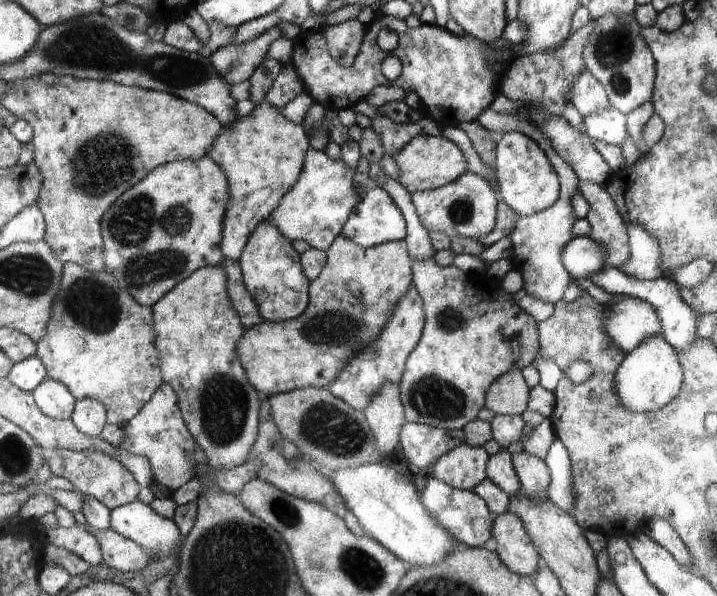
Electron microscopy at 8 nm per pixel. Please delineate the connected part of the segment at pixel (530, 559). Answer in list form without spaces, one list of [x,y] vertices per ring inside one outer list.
[[[513,510],[496,517],[494,534],[498,543],[496,552],[510,571],[524,577],[538,574],[542,564],[538,547]]]

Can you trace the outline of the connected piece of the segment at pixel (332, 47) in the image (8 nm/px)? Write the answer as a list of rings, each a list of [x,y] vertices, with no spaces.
[[[357,18],[338,25],[323,27],[320,36],[325,39],[330,56],[344,67],[352,66],[358,55],[366,32],[366,26]]]

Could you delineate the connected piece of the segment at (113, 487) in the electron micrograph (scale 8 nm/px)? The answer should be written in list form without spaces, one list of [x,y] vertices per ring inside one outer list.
[[[58,448],[48,452],[47,457],[55,476],[70,480],[78,492],[96,496],[96,500],[100,500],[110,510],[138,501],[141,487],[124,466],[103,451],[94,448],[82,451]]]

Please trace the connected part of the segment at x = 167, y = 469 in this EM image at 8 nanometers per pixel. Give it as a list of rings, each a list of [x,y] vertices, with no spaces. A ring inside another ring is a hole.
[[[164,383],[150,403],[124,427],[124,442],[119,446],[131,454],[145,457],[149,461],[154,482],[166,487],[166,492],[170,494],[192,480],[201,465],[208,465],[204,450],[188,431],[178,403],[174,388]]]

